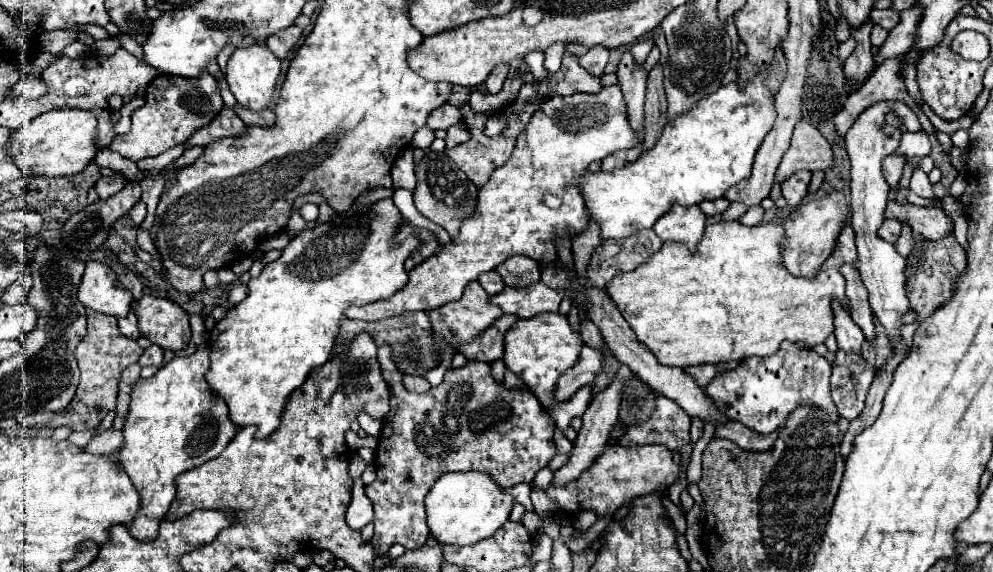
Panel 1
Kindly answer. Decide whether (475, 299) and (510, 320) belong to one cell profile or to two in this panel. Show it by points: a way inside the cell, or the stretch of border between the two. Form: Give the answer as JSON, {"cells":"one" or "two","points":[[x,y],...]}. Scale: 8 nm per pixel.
{"cells":"two","points":[[453,347],[476,342],[484,334],[484,330],[488,330],[504,314]]}

